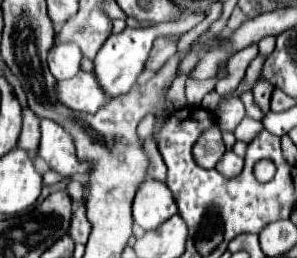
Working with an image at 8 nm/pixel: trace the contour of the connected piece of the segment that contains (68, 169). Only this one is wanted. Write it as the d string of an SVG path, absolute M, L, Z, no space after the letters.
M41 120L39 156L53 172L61 174L63 178L89 174L93 168L93 162L77 158L71 134L67 134L65 128L53 120Z

